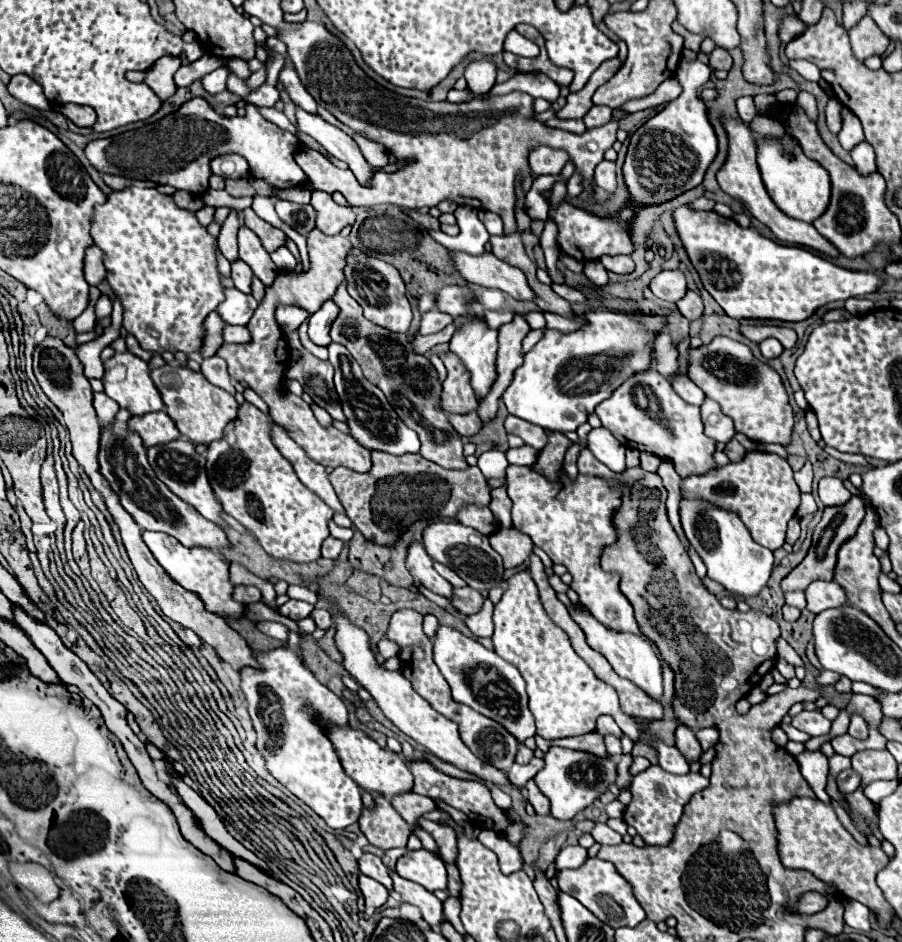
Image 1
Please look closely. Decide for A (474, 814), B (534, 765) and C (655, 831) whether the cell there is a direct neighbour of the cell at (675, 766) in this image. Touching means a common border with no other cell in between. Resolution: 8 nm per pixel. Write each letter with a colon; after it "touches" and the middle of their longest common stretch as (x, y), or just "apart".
A: apart
B: apart
C: touches (670, 771)

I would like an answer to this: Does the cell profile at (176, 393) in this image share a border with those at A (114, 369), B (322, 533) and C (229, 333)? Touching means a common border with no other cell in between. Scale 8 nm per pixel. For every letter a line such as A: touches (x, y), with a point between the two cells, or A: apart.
A: touches (157, 390)
B: touches (224, 427)
C: apart

